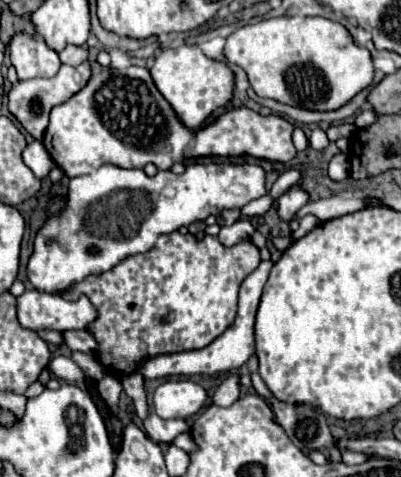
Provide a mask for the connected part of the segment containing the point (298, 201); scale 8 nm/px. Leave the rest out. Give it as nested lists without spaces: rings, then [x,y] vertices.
[[[289,189],[277,199],[277,215],[281,221],[291,221],[297,211],[309,201],[309,195],[301,189]]]

